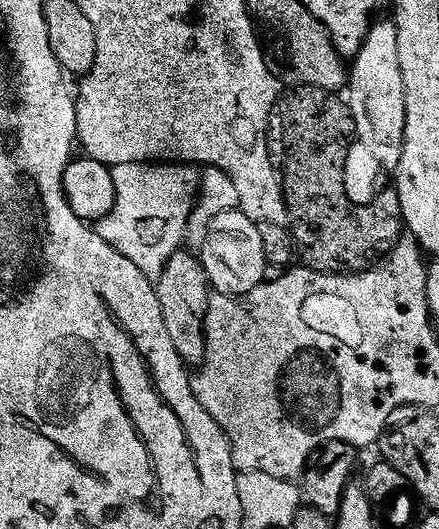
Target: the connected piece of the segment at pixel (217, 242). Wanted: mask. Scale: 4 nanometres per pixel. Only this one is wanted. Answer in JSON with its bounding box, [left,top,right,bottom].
[200,211,268,297]

